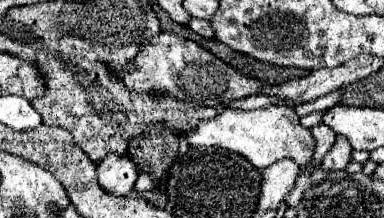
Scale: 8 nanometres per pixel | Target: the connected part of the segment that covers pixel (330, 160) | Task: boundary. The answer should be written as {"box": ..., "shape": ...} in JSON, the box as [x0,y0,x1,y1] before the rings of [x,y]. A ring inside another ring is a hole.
{"box":[324,136,352,170],"shape":[[[338,136],[336,144],[332,146],[332,150],[324,156],[324,170],[344,170],[350,164],[352,158],[352,146],[346,138]]]}

